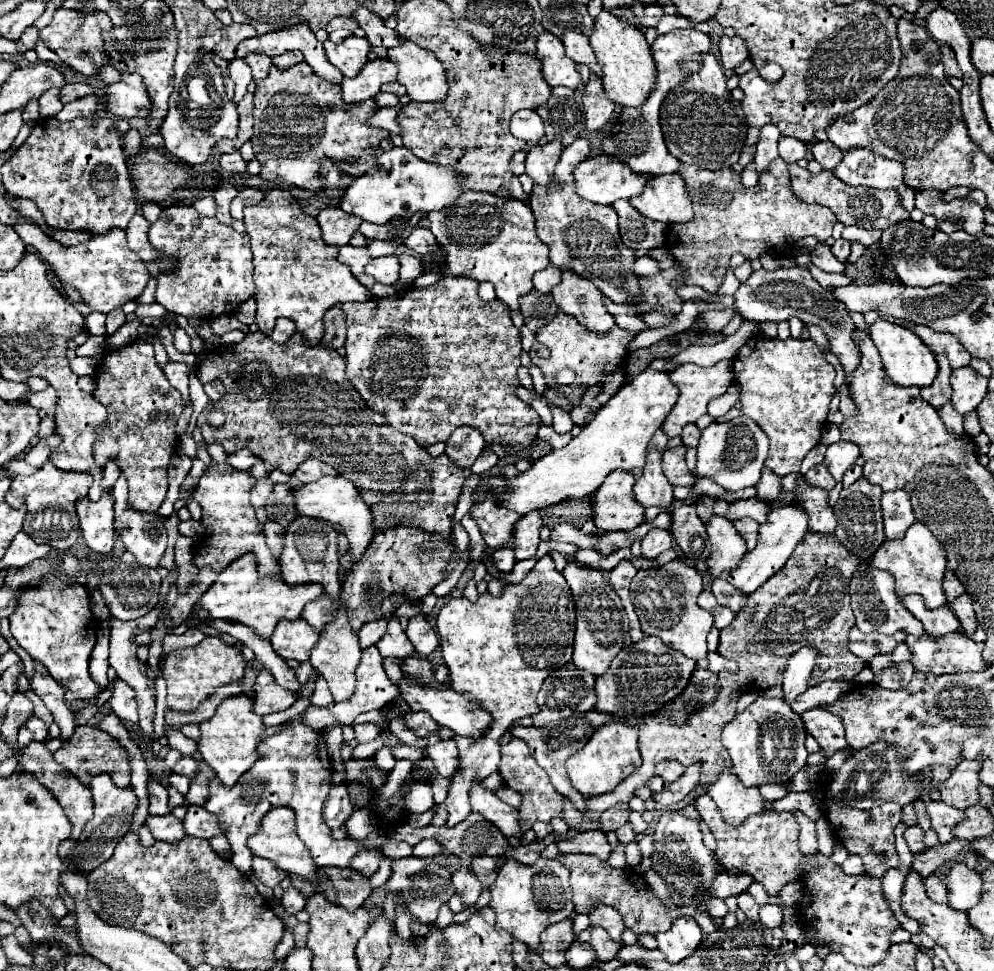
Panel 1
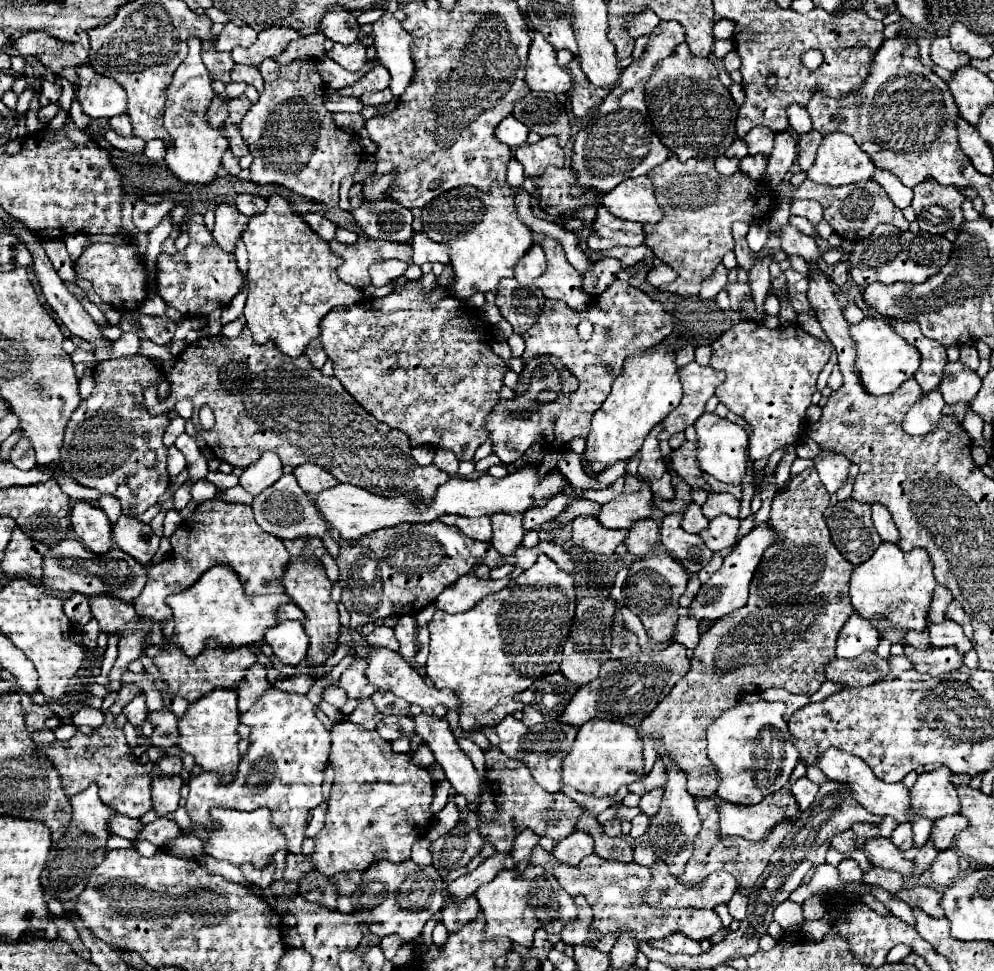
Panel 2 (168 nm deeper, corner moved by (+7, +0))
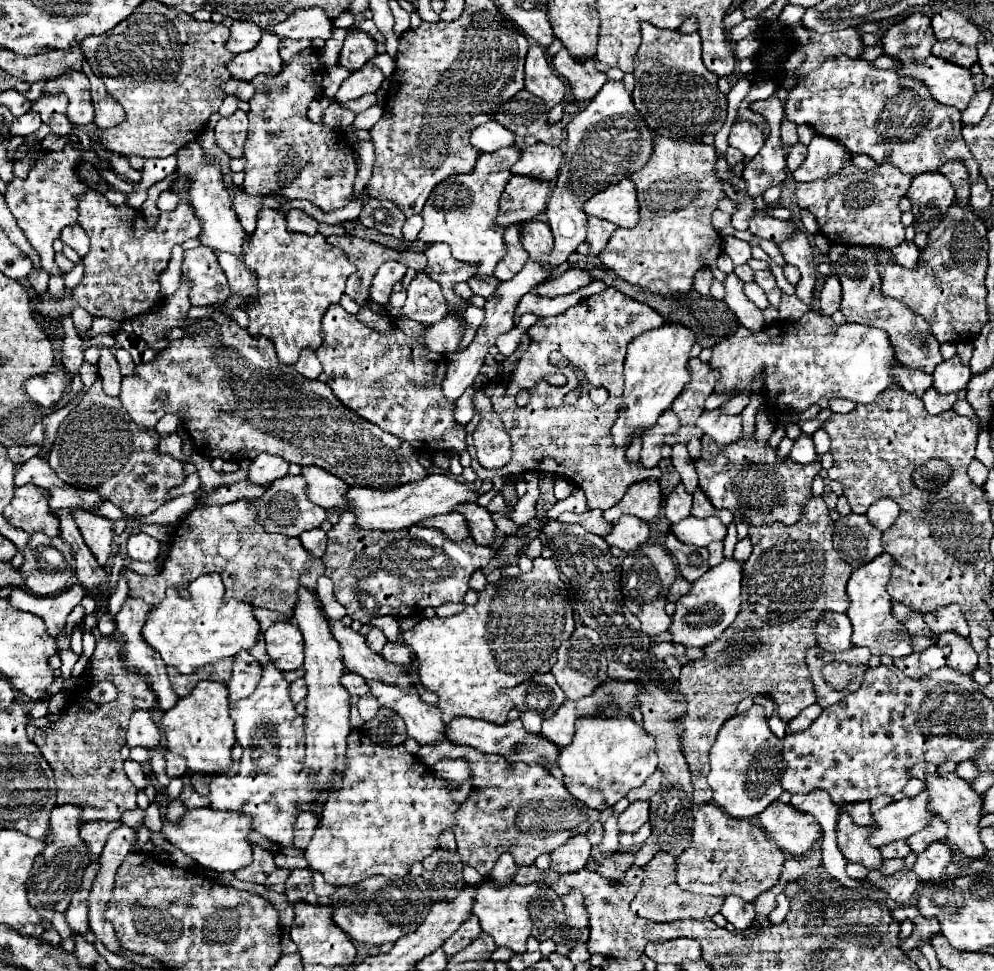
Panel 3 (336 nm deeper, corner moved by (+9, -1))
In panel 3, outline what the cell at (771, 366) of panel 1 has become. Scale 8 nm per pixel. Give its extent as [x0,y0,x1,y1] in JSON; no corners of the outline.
[710,310,894,416]

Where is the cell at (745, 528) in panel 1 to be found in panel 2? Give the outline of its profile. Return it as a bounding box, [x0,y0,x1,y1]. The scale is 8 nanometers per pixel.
[700,515,740,551]

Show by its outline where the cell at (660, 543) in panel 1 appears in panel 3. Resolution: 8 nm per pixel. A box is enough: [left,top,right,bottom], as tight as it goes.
[604,514,648,552]

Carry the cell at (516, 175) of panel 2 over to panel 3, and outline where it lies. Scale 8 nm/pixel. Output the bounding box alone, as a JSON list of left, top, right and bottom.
[494,224,528,280]

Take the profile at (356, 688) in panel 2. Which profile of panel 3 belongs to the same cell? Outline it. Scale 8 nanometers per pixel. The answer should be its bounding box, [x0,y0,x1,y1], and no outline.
[342,672,370,696]

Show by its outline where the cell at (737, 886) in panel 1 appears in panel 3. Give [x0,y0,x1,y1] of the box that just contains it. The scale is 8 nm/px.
[632,852,724,922]

